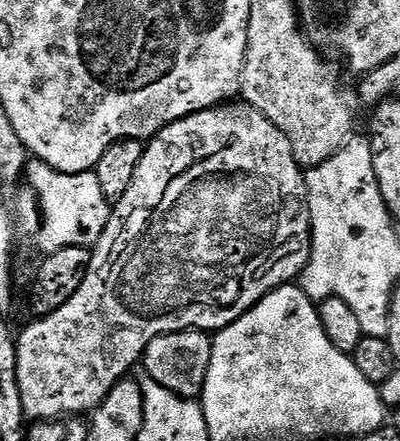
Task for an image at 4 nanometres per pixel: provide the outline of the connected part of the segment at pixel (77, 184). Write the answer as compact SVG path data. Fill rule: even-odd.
M31 160L28 161L25 171L25 182L35 189L35 194L39 197L39 206L37 202L37 210L41 215L41 221L38 223L39 246L43 249L44 255L57 252L61 248L94 247L111 218L112 207L107 201L105 192L101 192L101 183L97 181L97 176L92 171L66 174L49 168L49 164Z

